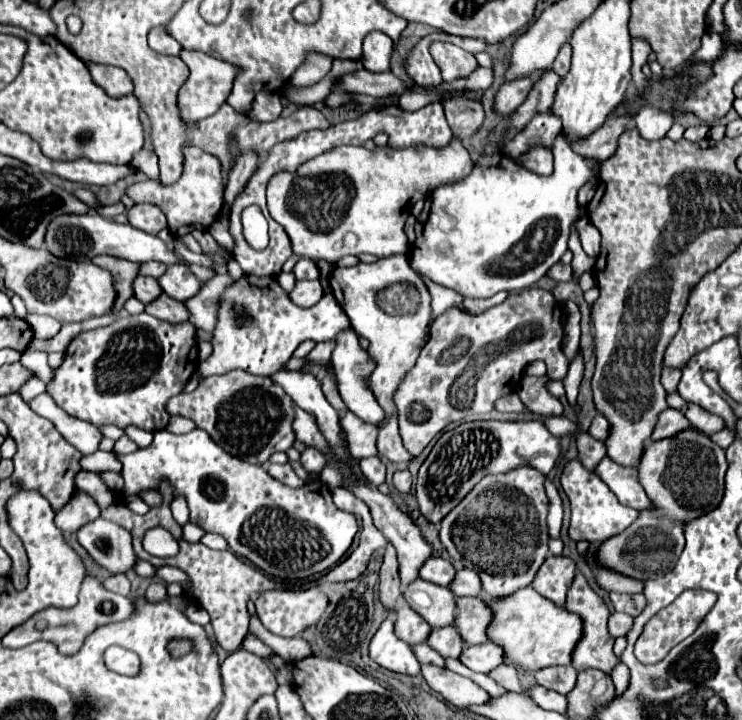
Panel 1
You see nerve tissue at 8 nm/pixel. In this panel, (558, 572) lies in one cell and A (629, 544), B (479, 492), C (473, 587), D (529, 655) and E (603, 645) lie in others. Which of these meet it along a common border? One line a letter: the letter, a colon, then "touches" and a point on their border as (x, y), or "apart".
A: apart
B: touches (537, 569)
C: apart
D: touches (545, 597)
E: touches (569, 587)

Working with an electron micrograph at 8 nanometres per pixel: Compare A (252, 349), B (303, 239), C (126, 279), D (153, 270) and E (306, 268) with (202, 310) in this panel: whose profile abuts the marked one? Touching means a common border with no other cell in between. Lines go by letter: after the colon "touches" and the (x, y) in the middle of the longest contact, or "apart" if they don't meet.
A: touches (220, 303)
B: apart
C: apart
D: apart
E: apart

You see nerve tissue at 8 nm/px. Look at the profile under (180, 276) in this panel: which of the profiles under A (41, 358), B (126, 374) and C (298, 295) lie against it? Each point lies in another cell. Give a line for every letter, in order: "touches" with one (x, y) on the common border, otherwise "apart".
A: apart
B: apart
C: apart

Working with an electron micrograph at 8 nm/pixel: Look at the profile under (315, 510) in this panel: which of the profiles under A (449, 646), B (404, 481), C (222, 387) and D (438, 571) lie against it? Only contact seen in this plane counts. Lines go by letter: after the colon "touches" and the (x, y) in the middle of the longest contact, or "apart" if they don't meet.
A: apart
B: apart
C: touches (226, 450)
D: apart

